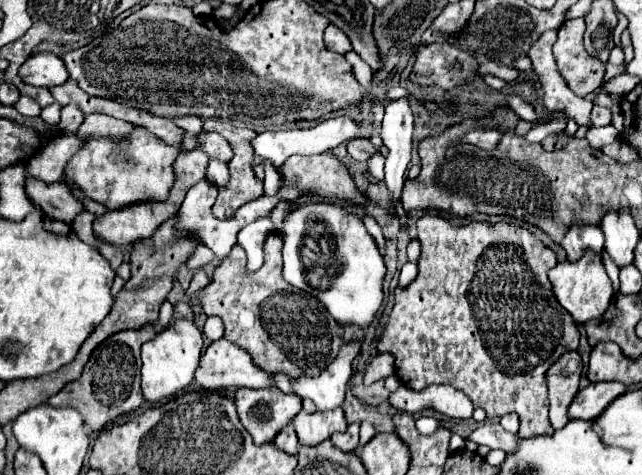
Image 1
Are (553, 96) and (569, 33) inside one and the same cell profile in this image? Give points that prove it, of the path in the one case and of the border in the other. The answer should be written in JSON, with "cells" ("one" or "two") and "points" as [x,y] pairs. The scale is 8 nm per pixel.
{"cells":"two","points":[[558,29],[557,40],[553,45],[553,55],[556,64],[570,90],[576,96],[584,97]]}

